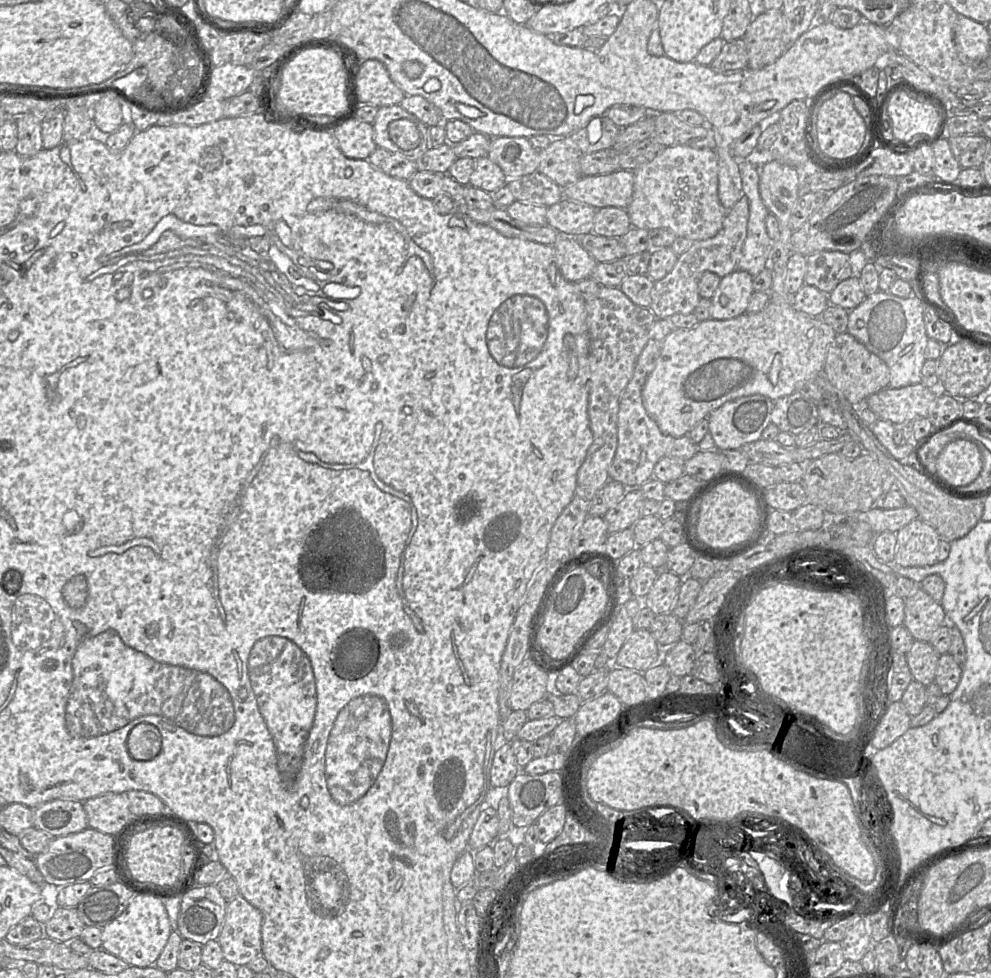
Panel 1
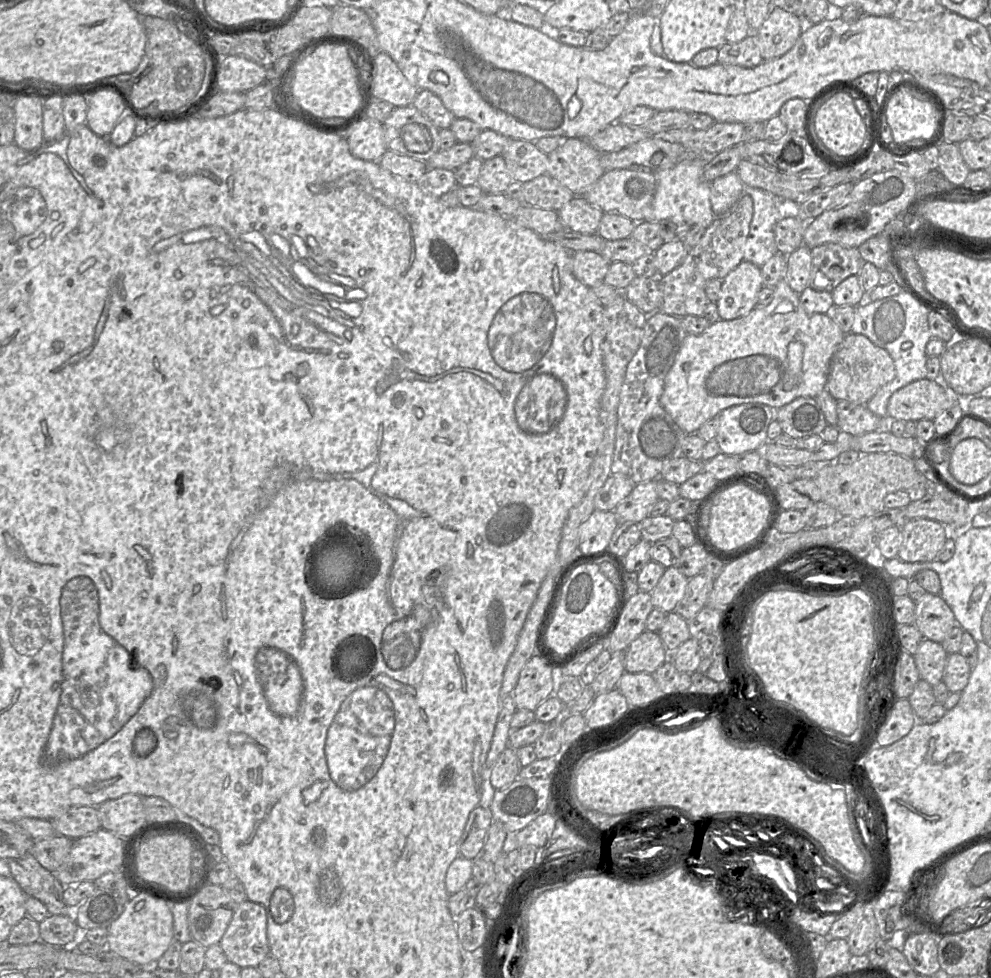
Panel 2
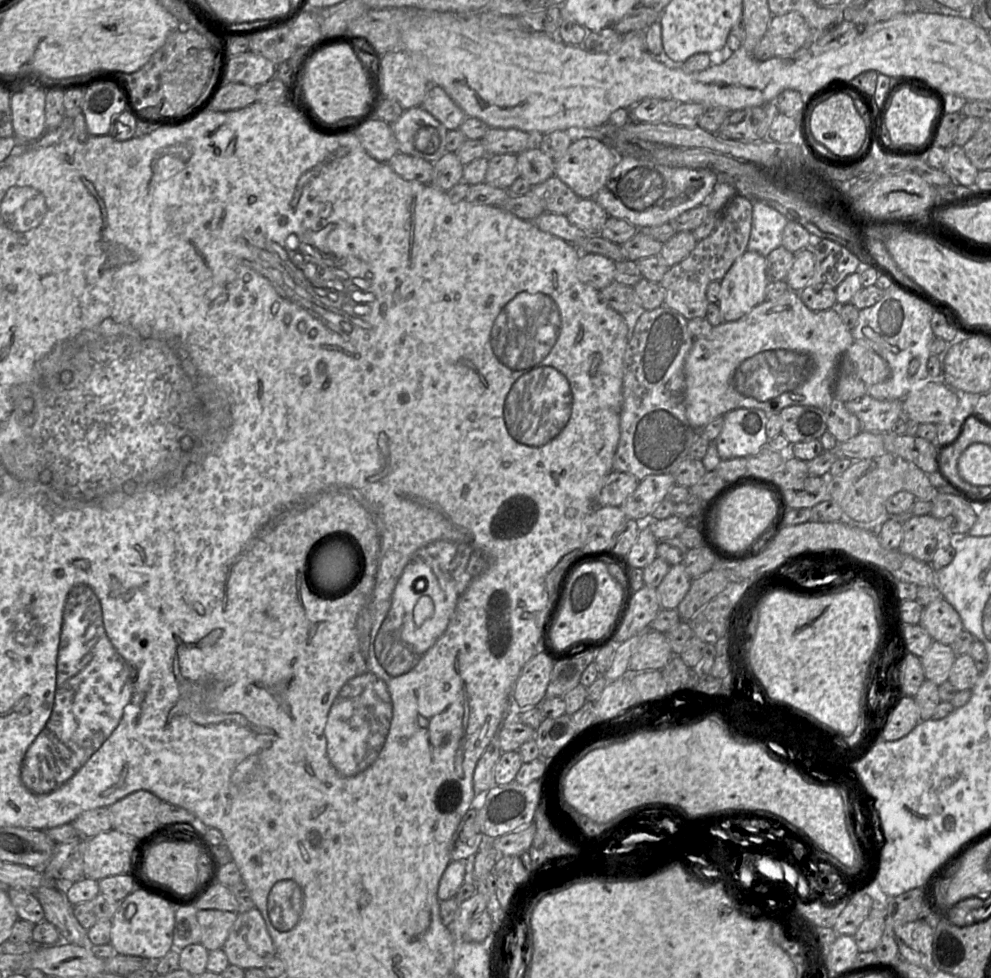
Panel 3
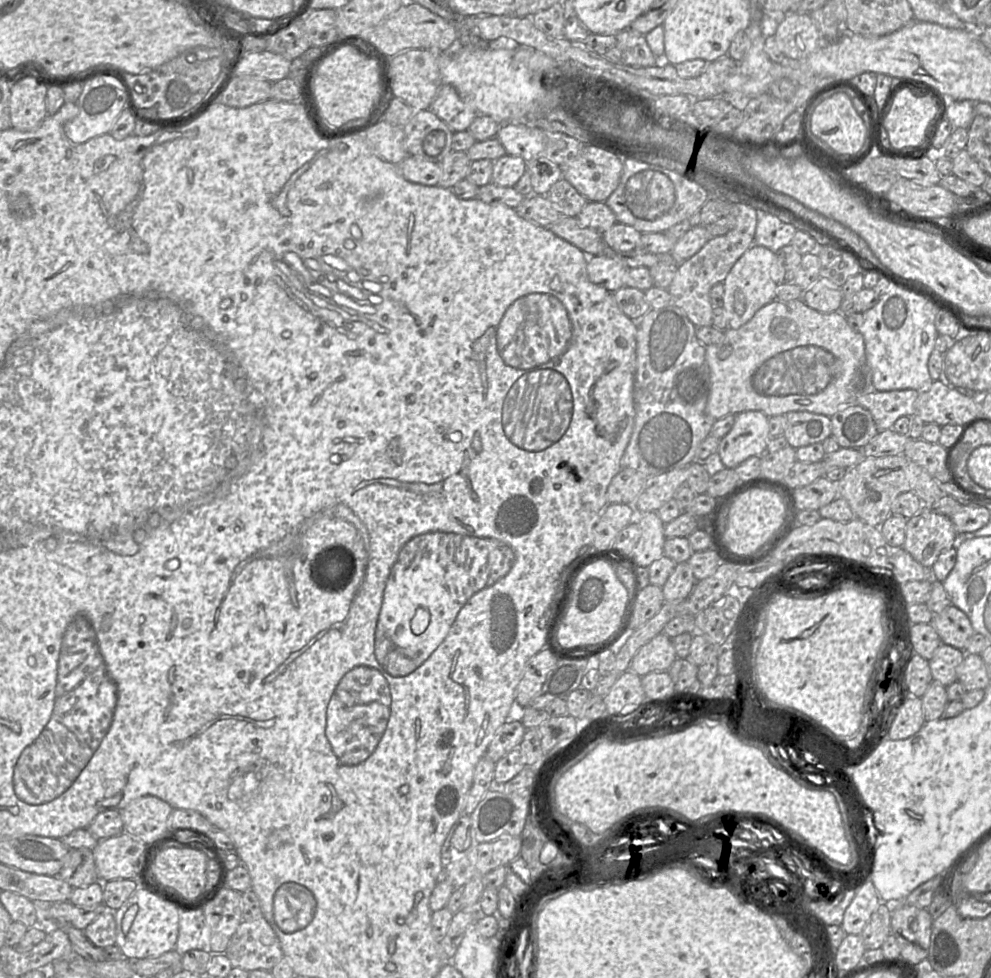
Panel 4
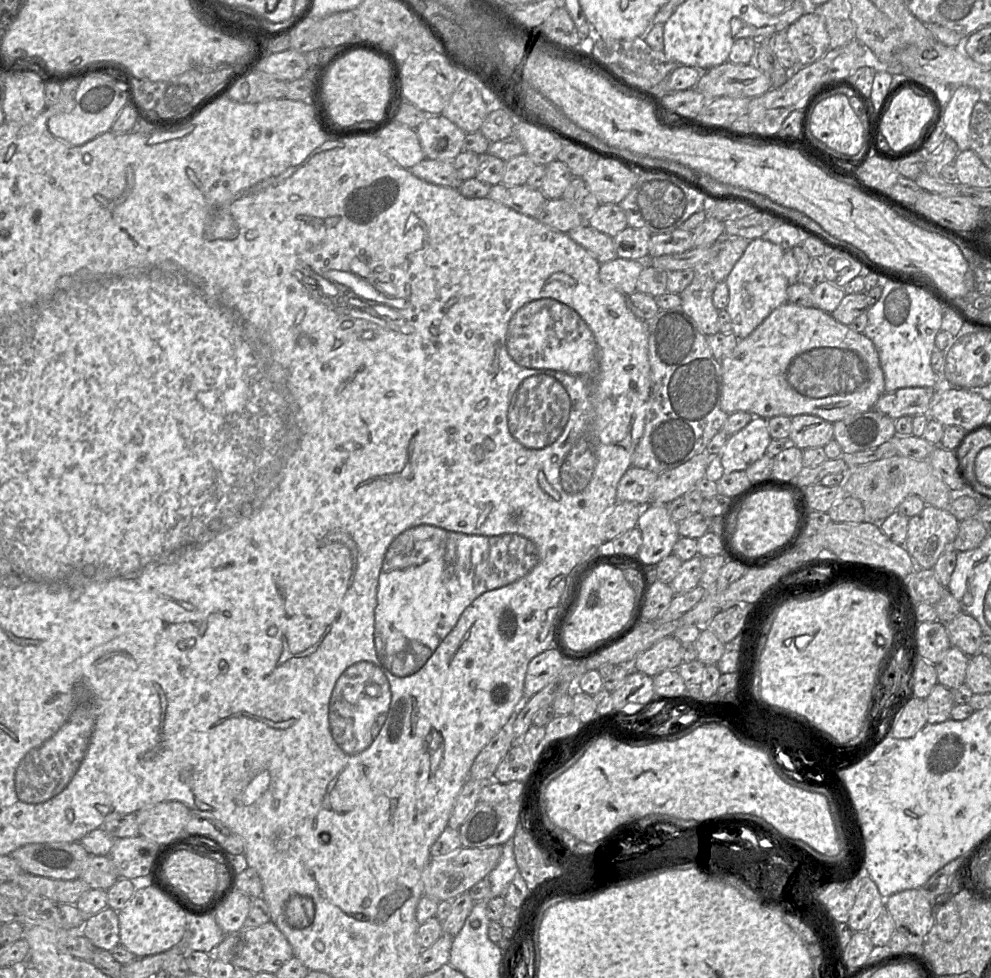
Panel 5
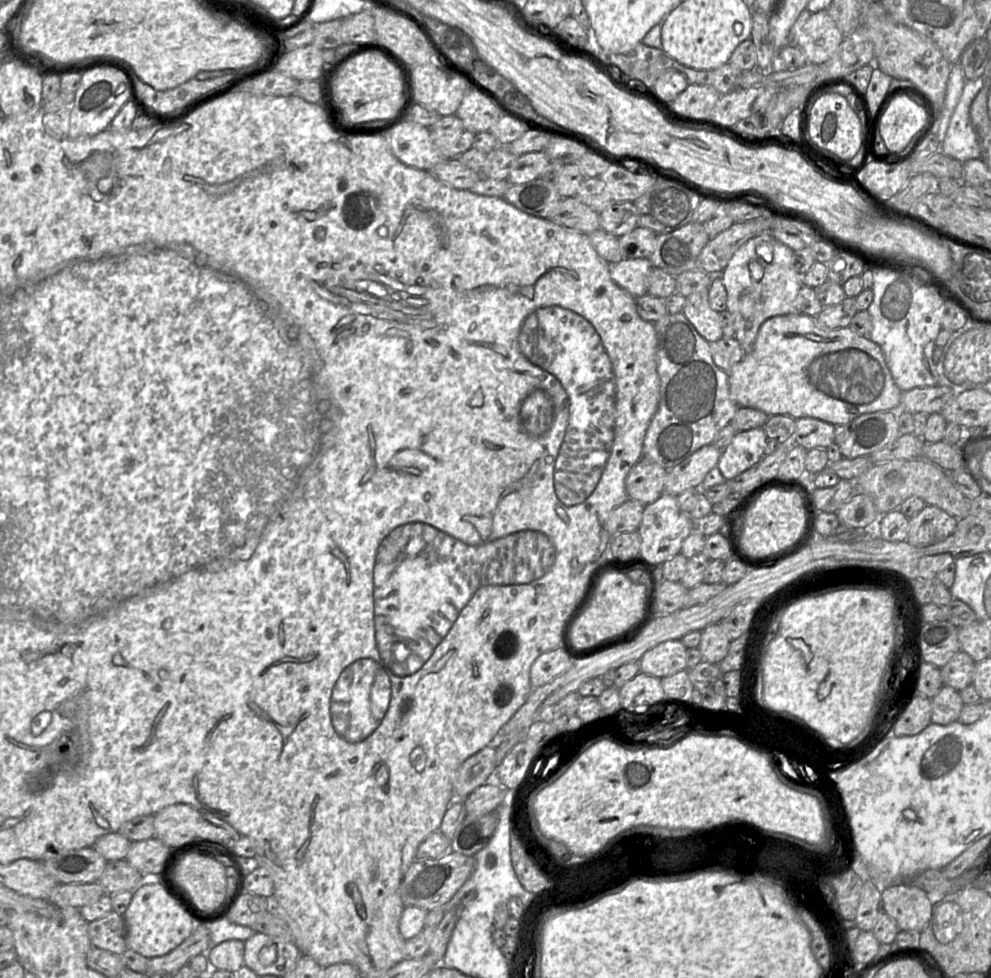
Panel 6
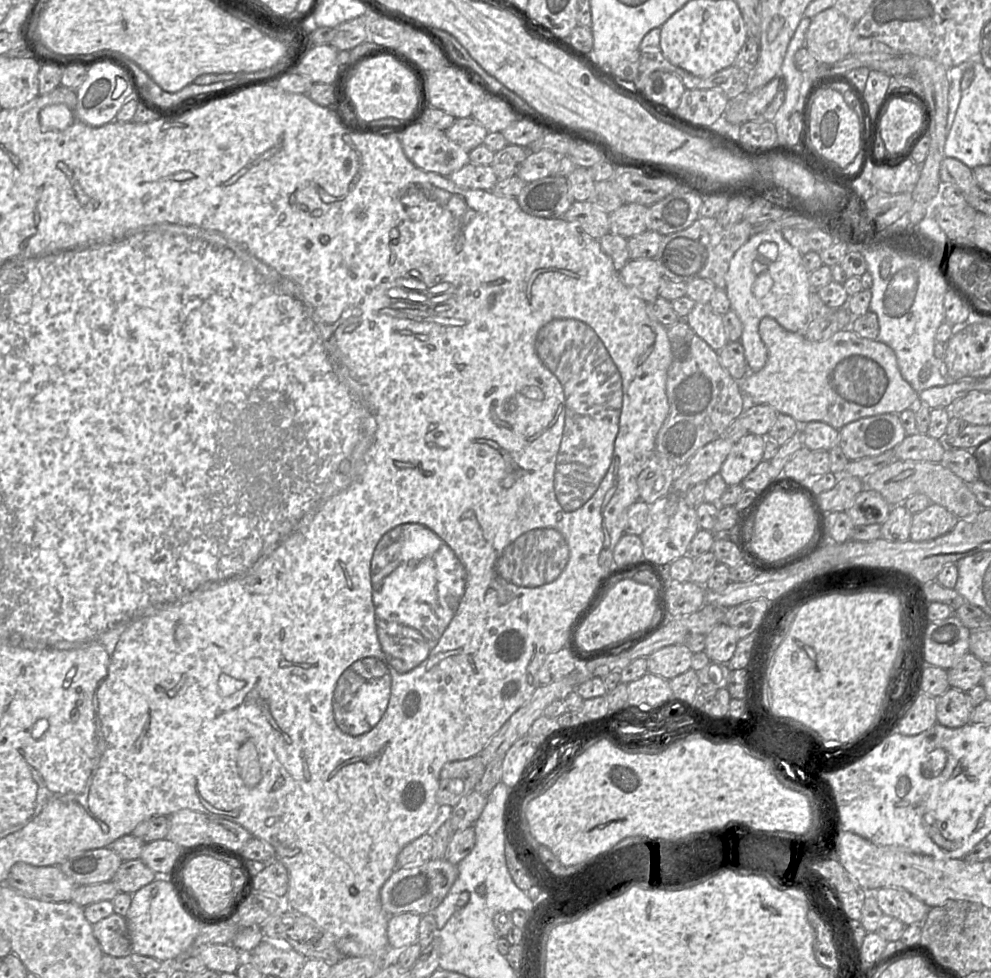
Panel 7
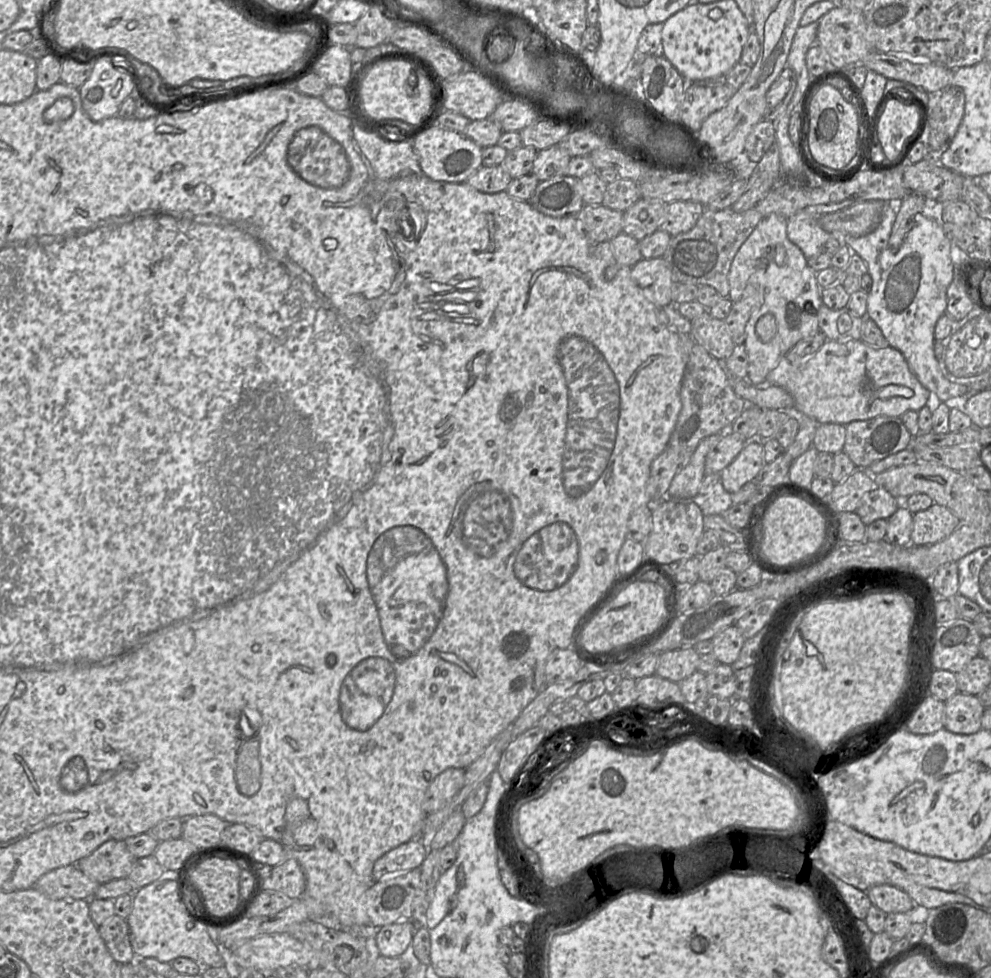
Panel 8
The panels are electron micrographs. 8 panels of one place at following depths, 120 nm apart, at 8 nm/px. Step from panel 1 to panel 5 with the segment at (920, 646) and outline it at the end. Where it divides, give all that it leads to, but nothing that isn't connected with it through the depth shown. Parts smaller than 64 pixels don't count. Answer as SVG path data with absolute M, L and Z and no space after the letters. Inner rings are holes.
M951 646L940 663L935 665L938 683L948 689L956 689L965 683L969 657L957 647Z

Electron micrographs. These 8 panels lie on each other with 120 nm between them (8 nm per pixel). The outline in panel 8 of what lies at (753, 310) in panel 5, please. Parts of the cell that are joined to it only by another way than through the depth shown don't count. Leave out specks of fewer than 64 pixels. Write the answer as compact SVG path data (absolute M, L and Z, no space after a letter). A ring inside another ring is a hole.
M776 213L764 216L737 251L728 273L730 287L728 298L733 303L739 301L748 284L758 287L760 294L760 307L751 314L746 323L745 341L743 344L748 355L747 379L752 385L765 385L768 374L778 365L781 358L799 341L811 338L821 332L818 312L823 302L821 298L821 287L818 284L816 274L817 272L809 266L808 259L802 250L788 238L787 218ZM767 313L775 316L778 332L771 341L764 343L756 333L756 323Z

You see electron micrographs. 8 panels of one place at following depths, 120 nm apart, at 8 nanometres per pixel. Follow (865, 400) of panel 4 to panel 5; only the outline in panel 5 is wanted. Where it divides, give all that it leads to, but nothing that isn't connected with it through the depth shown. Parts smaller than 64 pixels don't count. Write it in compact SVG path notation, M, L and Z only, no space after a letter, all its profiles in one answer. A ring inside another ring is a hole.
M900 388L894 392L882 394L873 409L894 420L902 416L928 415L933 395L933 388Z

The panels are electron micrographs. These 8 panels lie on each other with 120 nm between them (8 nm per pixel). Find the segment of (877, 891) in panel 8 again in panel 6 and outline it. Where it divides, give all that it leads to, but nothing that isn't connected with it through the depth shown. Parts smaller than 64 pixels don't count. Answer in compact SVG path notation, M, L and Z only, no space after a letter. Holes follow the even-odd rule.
M894 882L882 887L881 910L897 924L899 930L920 933L926 928L932 917L932 903L922 889L904 882Z

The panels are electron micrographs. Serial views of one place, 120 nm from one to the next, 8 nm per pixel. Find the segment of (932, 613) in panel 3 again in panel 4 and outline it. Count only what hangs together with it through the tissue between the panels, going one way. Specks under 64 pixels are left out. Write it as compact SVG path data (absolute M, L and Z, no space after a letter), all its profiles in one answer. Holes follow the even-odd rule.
M949 605L939 613L933 613L931 624L943 644L965 650L975 633L968 616L955 605Z

